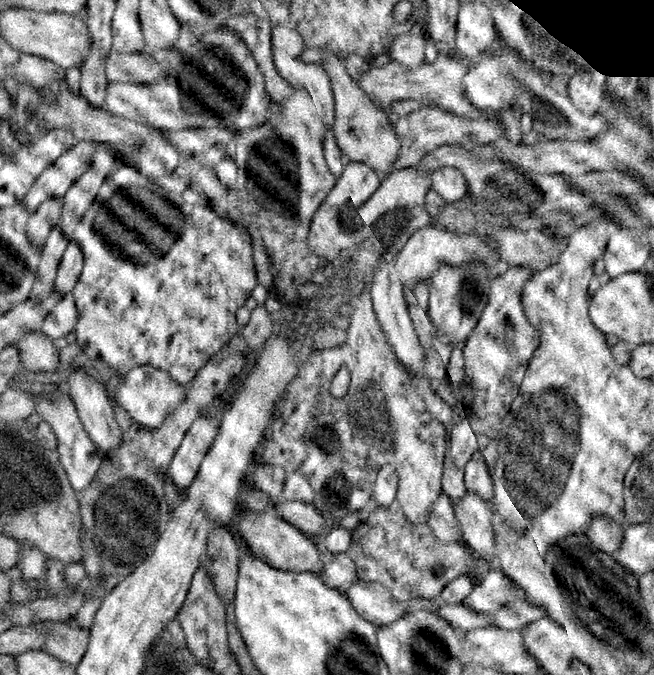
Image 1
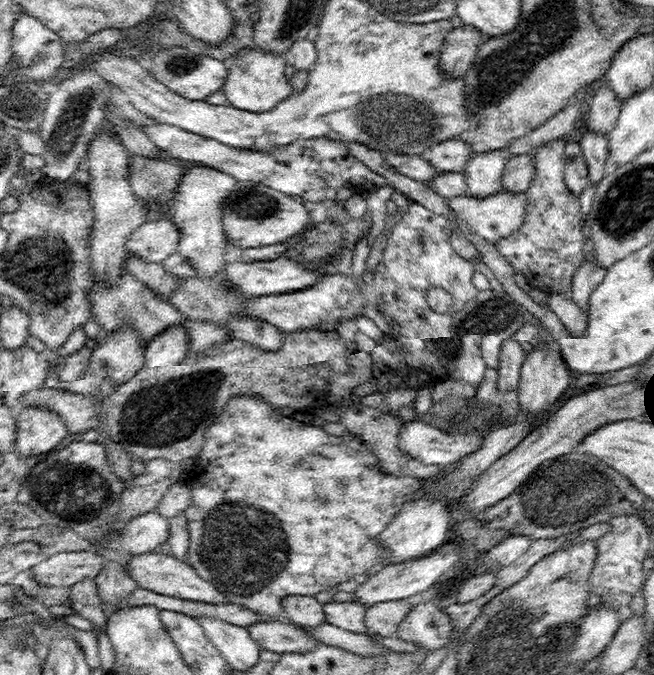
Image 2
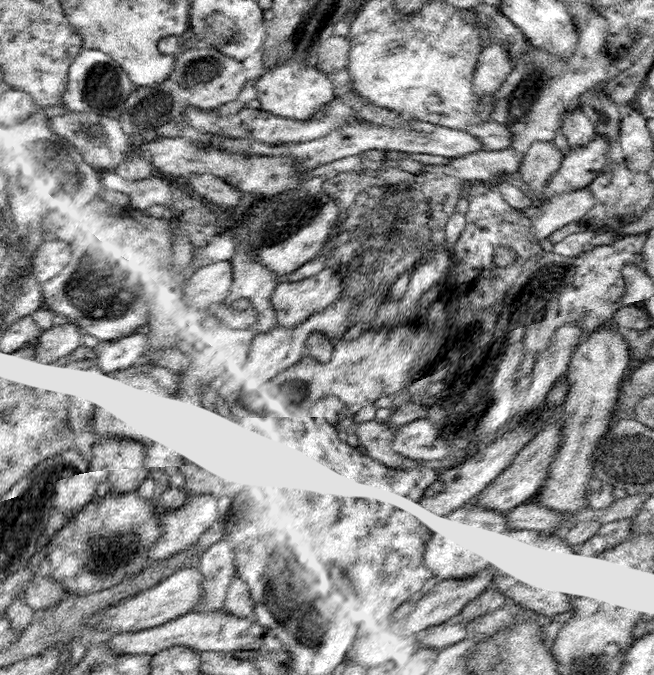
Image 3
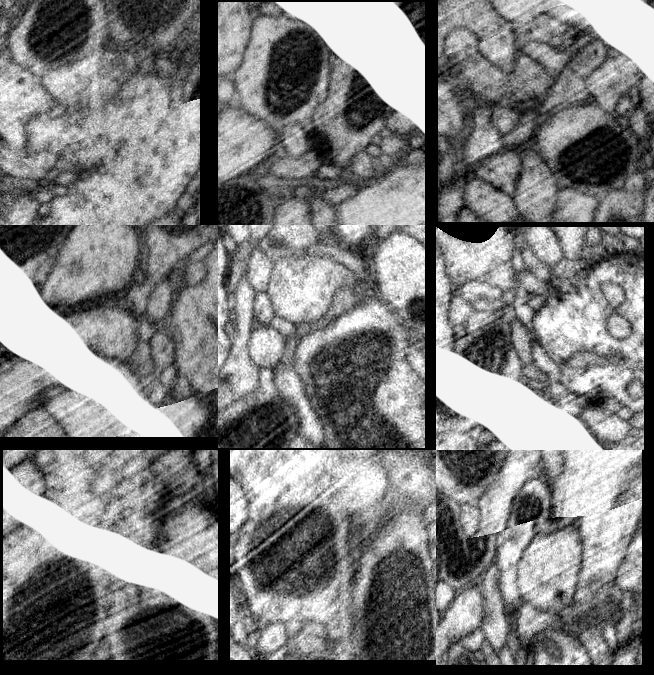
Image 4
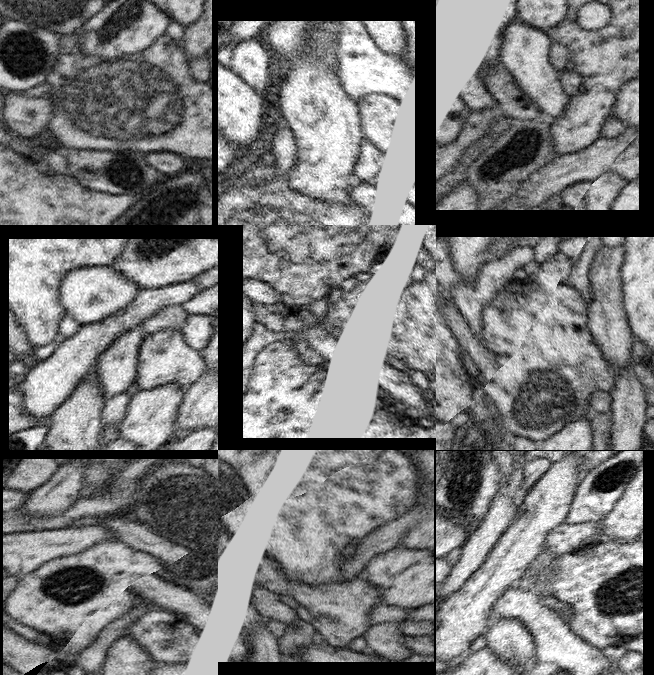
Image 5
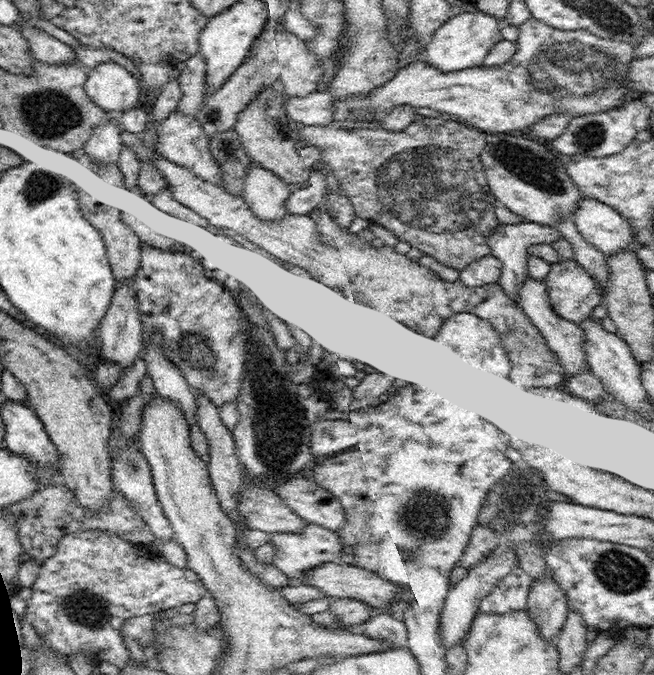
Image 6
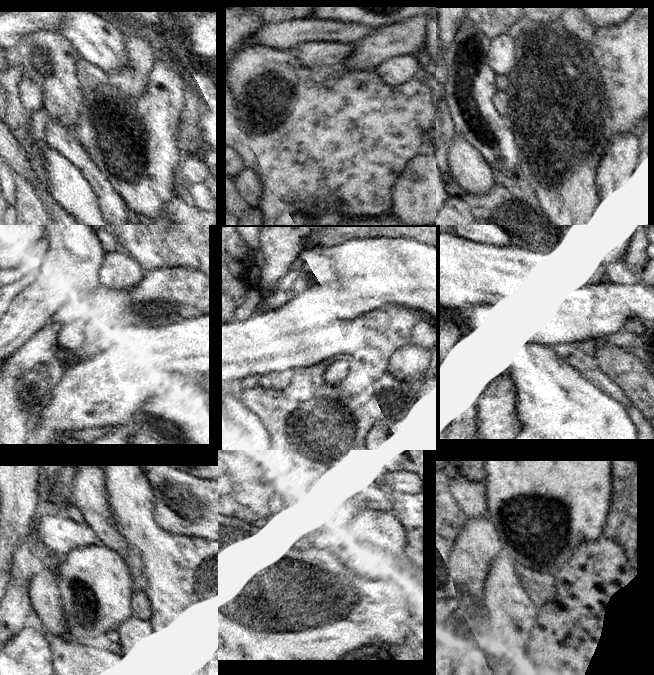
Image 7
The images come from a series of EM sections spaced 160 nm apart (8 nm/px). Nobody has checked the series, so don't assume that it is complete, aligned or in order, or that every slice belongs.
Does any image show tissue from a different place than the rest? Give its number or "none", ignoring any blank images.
4

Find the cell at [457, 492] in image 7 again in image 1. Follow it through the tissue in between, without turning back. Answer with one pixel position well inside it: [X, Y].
[339, 570]

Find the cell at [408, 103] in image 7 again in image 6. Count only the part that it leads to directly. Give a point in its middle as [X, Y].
[412, 471]

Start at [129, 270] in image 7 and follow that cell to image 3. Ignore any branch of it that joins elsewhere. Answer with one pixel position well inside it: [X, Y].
[163, 459]

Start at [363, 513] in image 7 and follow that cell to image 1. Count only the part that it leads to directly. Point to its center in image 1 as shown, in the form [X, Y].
[447, 528]

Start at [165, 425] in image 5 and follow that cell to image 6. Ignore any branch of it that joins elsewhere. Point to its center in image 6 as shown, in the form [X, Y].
[563, 336]

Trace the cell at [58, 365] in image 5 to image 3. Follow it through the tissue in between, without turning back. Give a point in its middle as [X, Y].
[293, 303]

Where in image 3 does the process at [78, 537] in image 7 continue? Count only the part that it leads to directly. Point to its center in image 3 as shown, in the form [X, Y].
[204, 79]

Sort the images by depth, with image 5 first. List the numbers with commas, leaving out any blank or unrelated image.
5, 6, 3, 2, 1, 7

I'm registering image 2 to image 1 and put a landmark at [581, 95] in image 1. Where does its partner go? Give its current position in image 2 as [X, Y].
[26, 138]

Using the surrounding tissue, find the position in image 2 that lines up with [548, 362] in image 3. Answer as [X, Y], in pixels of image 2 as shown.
[504, 393]

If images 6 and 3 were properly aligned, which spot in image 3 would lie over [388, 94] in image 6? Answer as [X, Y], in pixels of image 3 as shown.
[399, 129]

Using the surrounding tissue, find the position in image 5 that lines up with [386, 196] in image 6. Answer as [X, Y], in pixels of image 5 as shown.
[363, 225]

